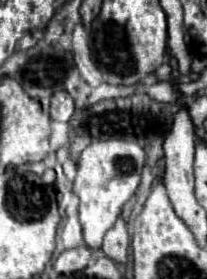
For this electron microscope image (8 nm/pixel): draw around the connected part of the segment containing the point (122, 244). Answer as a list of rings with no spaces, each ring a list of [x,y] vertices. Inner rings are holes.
[[[120,217],[116,221],[116,225],[104,235],[104,243],[102,243],[102,253],[114,261],[126,263],[128,261],[128,245],[130,245],[130,237],[126,231],[126,223]]]

